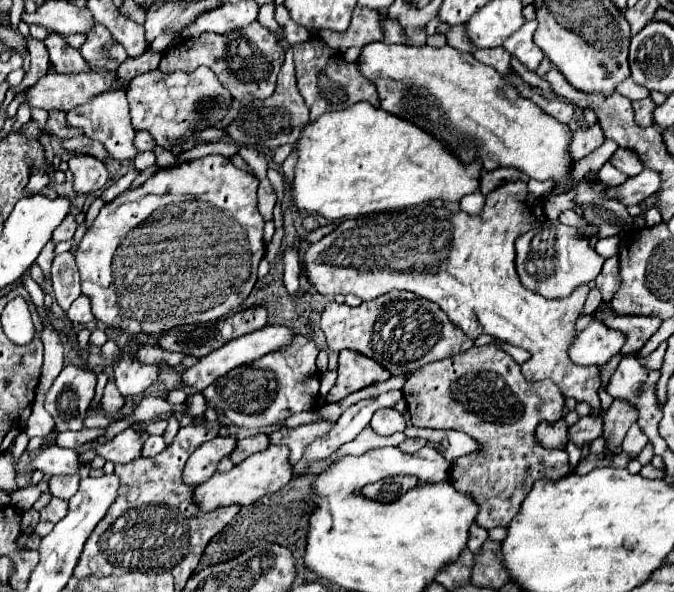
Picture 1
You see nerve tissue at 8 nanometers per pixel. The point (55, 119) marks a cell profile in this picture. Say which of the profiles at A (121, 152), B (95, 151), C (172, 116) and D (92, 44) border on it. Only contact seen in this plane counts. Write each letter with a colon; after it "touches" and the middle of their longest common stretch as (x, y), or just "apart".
A: touches (71, 124)
B: touches (71, 136)
C: apart
D: apart

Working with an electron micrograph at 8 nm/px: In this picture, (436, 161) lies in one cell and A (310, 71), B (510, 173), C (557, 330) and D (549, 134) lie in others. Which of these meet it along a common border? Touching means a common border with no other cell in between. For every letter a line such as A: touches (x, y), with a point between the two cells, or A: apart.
A: touches (346, 108)
B: touches (479, 178)
C: touches (366, 214)
D: touches (432, 136)

